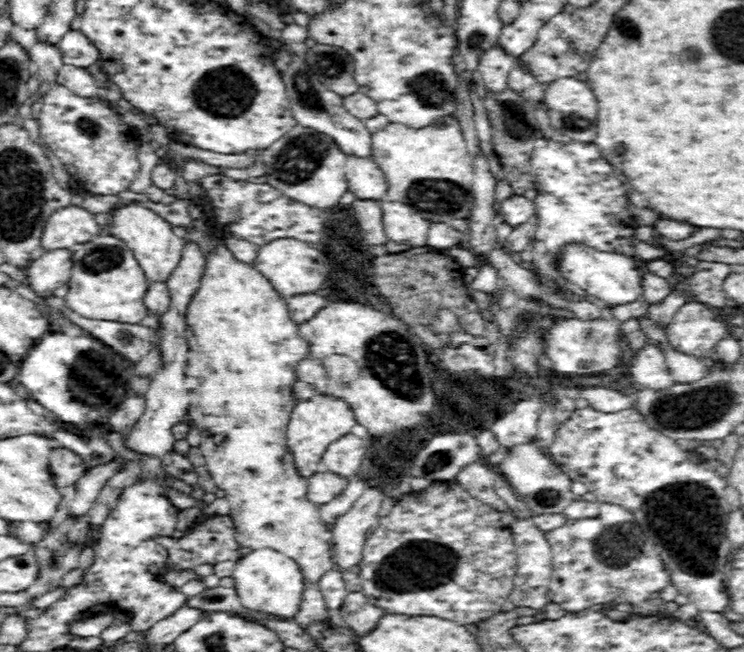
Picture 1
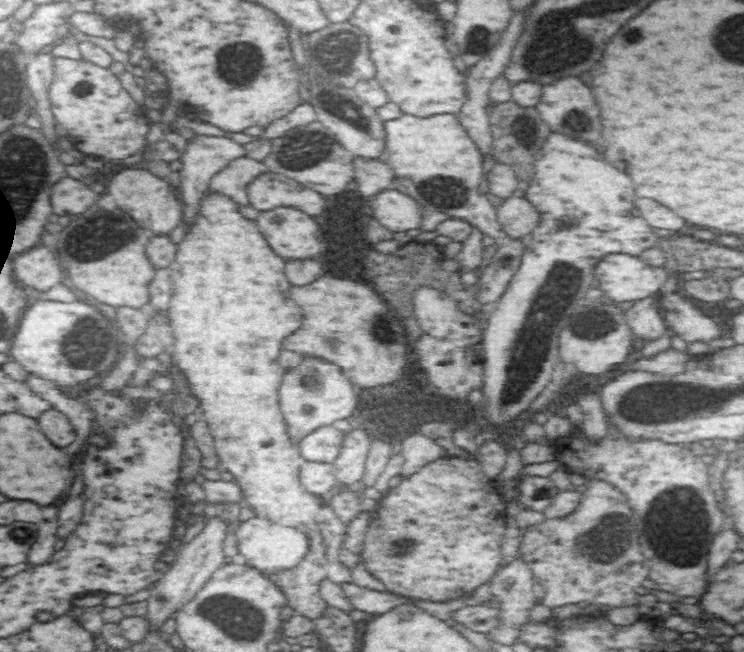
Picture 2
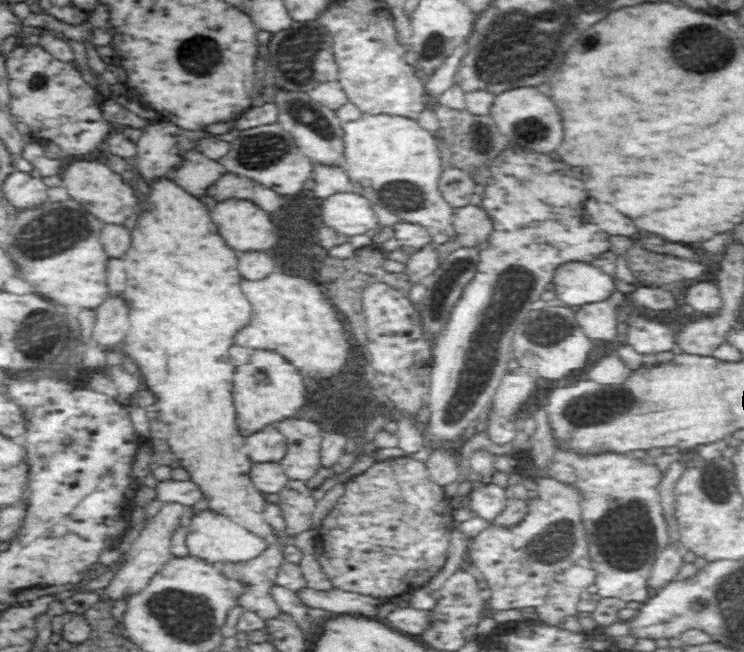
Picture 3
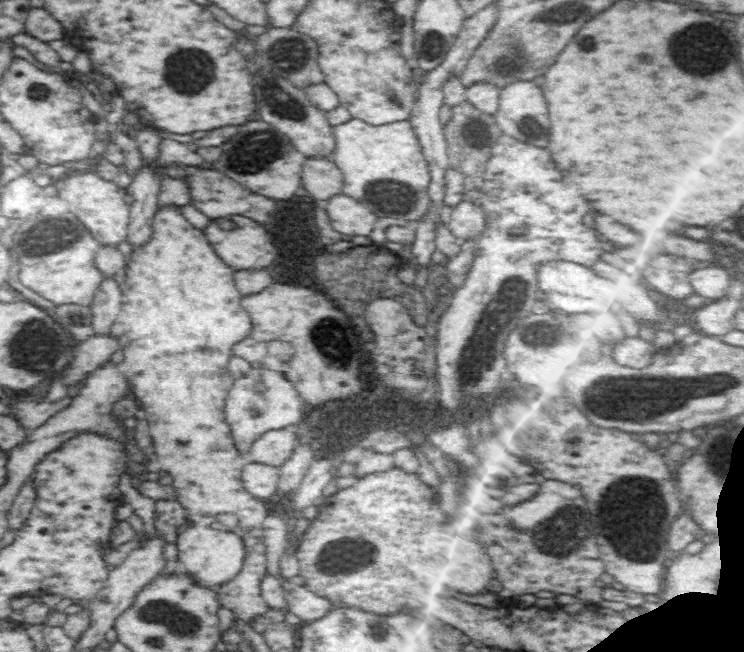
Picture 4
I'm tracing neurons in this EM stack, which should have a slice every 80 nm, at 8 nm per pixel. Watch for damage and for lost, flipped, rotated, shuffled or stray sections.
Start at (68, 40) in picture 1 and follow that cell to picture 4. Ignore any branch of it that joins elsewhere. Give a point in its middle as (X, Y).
(40, 24)

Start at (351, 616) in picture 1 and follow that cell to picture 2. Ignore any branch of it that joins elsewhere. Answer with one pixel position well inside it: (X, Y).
(363, 599)

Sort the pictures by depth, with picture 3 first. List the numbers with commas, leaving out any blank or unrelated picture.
3, 2, 4, 1

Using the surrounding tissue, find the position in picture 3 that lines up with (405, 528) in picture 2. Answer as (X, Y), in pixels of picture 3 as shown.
(354, 527)

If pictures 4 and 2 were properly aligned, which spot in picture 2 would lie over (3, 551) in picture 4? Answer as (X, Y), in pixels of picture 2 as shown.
(60, 550)

